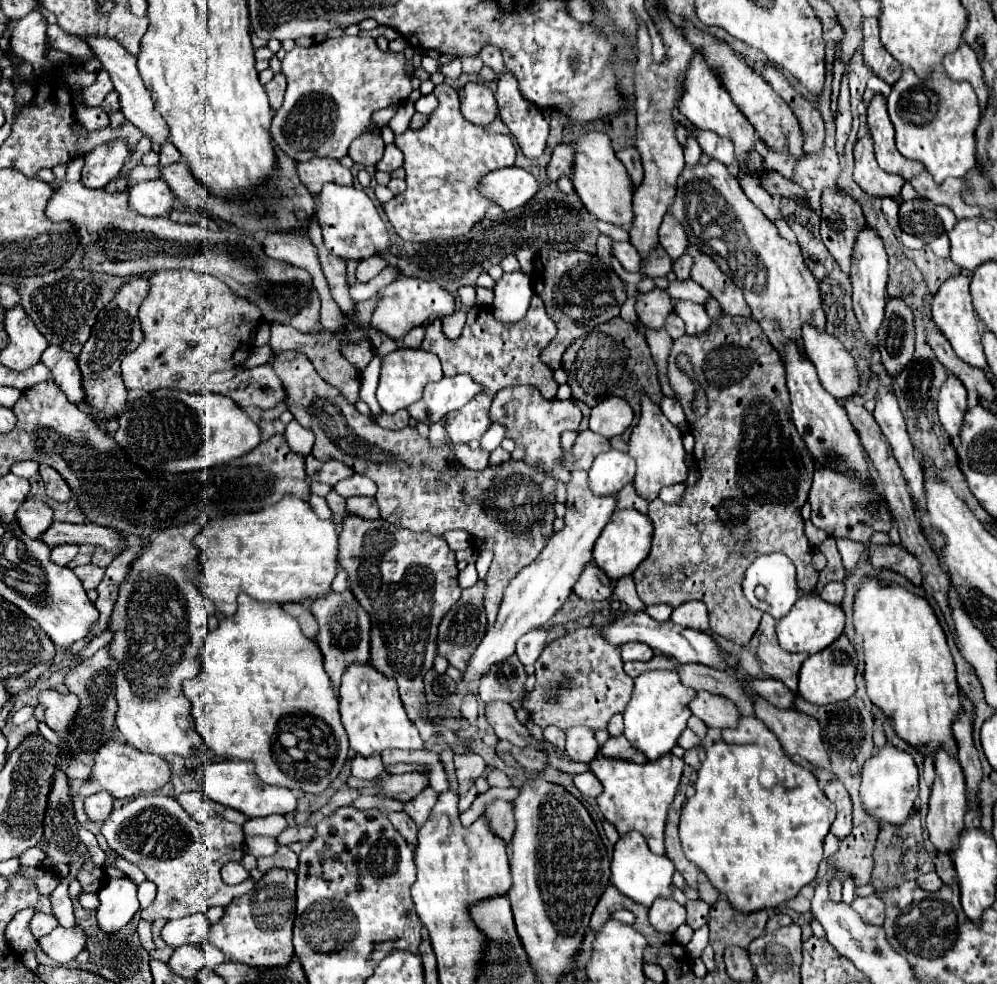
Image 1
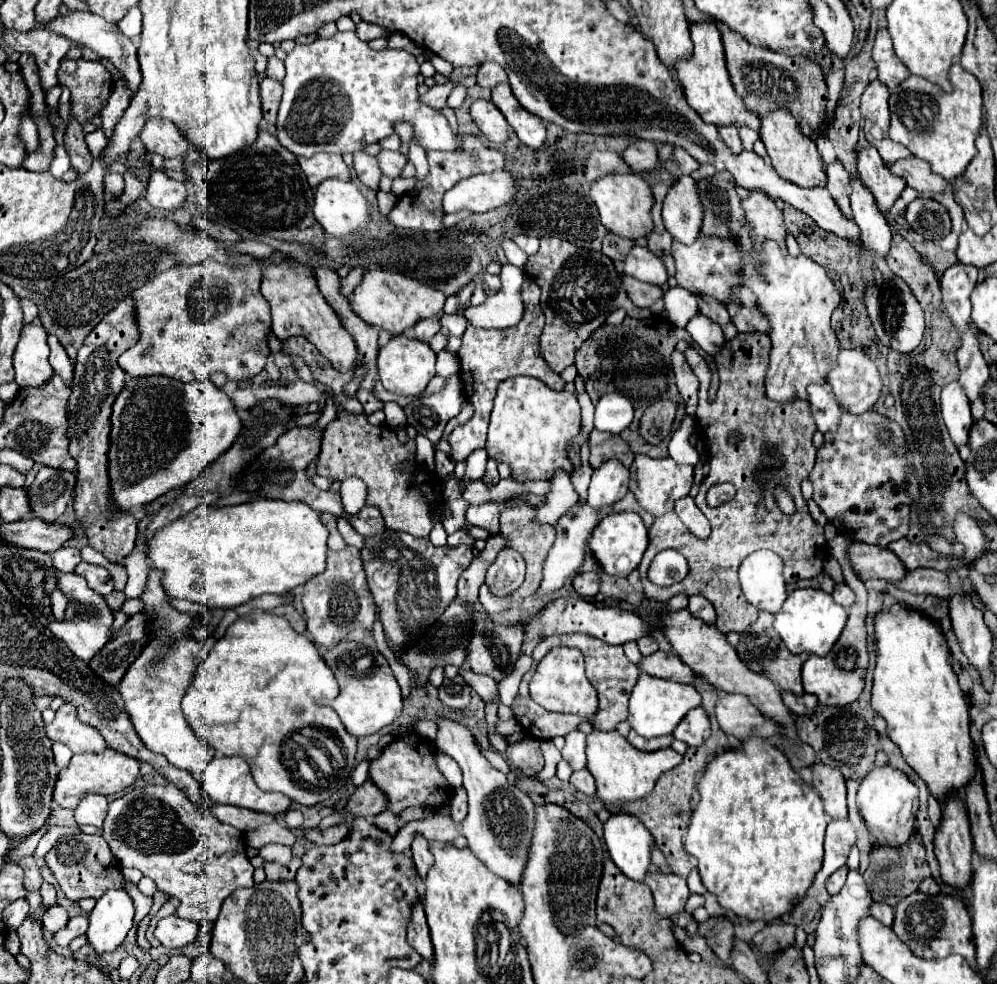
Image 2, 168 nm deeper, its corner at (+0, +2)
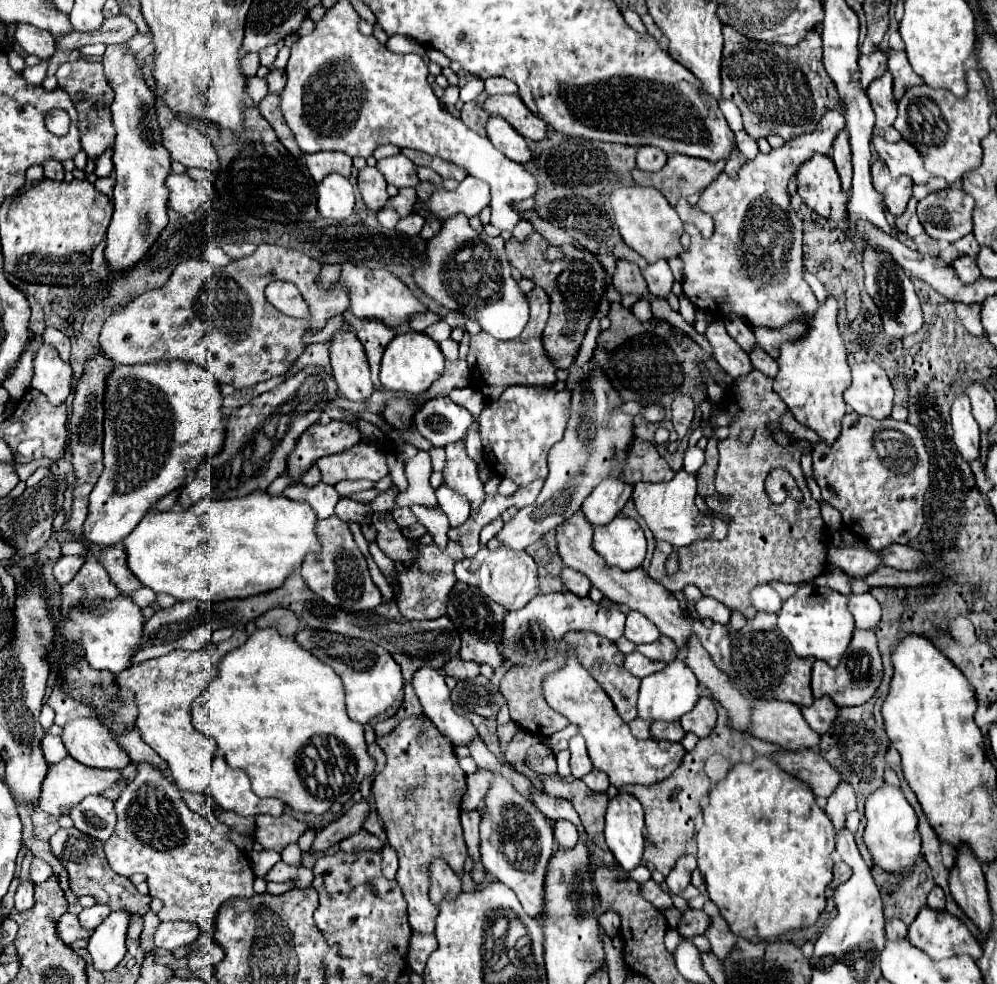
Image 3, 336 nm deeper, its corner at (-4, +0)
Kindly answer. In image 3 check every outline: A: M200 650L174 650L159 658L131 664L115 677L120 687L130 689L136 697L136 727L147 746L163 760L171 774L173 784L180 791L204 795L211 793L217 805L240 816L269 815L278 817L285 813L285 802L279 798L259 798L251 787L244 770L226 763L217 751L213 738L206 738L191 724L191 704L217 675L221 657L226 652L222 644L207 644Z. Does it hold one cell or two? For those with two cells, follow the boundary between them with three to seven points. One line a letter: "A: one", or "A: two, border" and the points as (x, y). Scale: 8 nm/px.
A: two, border (216, 751), (210, 756), (212, 776), (208, 783), (209, 792)

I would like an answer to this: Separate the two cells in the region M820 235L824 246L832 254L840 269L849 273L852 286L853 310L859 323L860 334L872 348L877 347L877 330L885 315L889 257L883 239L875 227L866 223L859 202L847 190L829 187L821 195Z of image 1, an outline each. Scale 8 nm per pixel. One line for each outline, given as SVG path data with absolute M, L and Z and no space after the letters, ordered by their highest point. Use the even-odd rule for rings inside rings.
M829 187L821 195L820 235L840 269L849 273L856 235L866 223L859 202L847 190Z
M867 223L857 233L855 243L853 243L849 277L853 290L851 294L853 310L859 323L860 334L875 349L877 347L877 330L880 329L880 323L885 315L889 257L879 231Z

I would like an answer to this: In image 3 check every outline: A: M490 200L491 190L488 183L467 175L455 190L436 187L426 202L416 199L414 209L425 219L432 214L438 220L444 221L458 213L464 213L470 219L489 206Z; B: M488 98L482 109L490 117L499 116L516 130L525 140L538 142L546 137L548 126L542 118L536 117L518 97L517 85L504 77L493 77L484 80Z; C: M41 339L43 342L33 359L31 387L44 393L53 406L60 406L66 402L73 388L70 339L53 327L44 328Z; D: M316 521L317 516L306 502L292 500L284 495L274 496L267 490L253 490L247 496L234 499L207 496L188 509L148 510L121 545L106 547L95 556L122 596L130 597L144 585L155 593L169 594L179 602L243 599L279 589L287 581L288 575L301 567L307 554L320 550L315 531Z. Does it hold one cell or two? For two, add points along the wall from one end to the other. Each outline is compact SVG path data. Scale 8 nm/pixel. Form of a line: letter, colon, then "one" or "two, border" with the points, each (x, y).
A: one
B: two, border (488, 95), (498, 93), (517, 95)
C: two, border (43, 342), (51, 345), (64, 360), (68, 361)
D: two, border (122, 544), (125, 553), (125, 565), (143, 584)

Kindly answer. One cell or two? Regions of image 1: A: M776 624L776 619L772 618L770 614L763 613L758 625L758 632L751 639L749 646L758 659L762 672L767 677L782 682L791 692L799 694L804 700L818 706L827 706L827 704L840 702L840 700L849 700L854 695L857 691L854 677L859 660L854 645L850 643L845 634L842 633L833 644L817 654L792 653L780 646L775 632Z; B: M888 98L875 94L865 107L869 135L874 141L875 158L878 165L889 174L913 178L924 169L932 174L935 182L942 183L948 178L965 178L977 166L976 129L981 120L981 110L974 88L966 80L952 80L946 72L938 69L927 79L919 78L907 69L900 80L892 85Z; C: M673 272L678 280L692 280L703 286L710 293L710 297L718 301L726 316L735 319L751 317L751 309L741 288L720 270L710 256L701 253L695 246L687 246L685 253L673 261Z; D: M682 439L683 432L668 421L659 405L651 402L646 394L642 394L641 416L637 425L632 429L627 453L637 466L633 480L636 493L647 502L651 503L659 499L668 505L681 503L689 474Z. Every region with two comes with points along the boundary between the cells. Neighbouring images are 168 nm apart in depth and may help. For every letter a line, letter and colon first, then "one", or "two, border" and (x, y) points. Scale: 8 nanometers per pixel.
A: two, border (809, 655), (799, 667), (798, 693)
B: two, border (887, 98), (886, 109), (894, 128), (895, 146), (903, 155), (917, 159), (925, 168)
C: two, border (685, 253), (689, 253), (693, 260), (690, 271), (691, 279)
D: two, border (684, 483), (665, 486), (659, 492), (659, 498)

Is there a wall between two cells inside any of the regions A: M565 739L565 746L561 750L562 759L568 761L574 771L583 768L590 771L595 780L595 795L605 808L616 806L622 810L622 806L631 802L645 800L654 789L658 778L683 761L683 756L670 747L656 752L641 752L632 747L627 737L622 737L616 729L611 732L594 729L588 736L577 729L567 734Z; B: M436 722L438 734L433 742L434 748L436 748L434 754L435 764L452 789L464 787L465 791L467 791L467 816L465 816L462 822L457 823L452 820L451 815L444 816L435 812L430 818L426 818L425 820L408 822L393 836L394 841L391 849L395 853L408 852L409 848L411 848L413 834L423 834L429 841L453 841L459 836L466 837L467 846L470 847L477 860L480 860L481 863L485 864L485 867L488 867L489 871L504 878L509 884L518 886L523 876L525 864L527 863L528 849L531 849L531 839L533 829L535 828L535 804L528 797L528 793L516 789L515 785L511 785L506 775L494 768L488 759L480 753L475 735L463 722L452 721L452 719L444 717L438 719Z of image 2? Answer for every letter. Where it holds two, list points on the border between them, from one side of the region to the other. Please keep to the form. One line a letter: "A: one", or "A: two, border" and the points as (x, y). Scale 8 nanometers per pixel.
A: two, border (587, 736), (584, 747), (587, 767)
B: two, border (436, 750), (443, 751), (455, 761), (460, 768), (463, 786)

